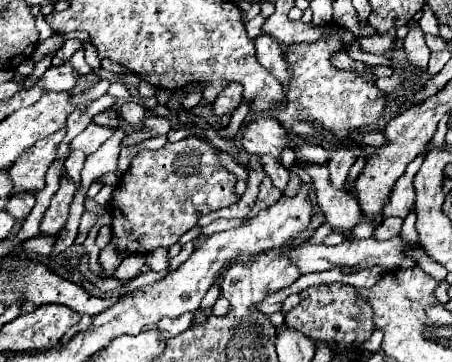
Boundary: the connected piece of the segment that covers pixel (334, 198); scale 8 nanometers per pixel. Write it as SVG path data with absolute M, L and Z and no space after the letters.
M296 161L296 163L302 165L302 169L312 177L318 205L324 211L326 221L334 227L334 231L348 233L356 223L362 221L362 213L356 197L352 197L344 189L332 187L326 165L308 165L304 161Z

